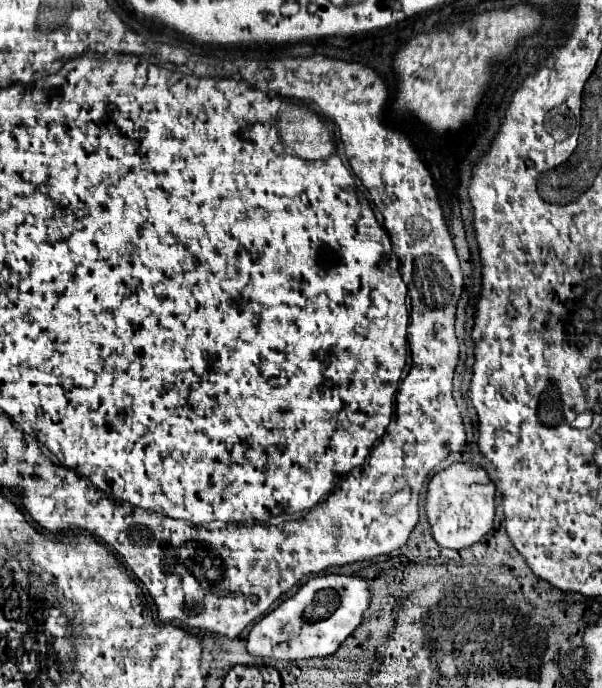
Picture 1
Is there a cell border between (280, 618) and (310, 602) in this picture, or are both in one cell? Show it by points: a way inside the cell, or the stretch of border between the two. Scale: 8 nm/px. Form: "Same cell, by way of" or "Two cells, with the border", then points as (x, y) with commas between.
Same cell, by way of (295, 608)

